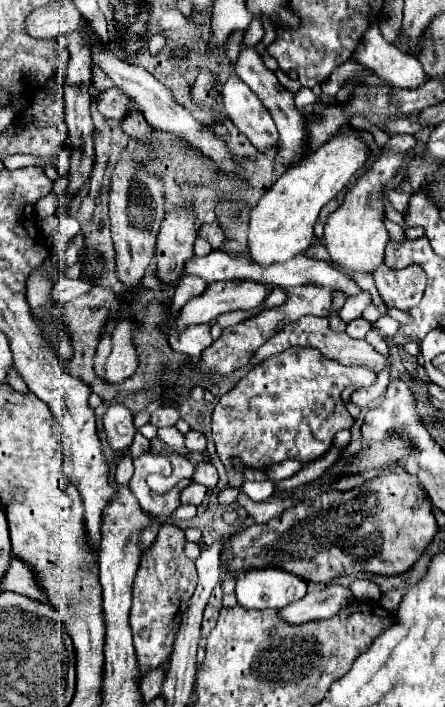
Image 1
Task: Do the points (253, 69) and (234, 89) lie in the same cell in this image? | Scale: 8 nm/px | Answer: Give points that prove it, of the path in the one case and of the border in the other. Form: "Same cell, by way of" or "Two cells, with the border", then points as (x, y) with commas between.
Two cells, with the border (236, 74), (259, 96), (263, 106), (271, 113), (280, 140), (276, 150)

